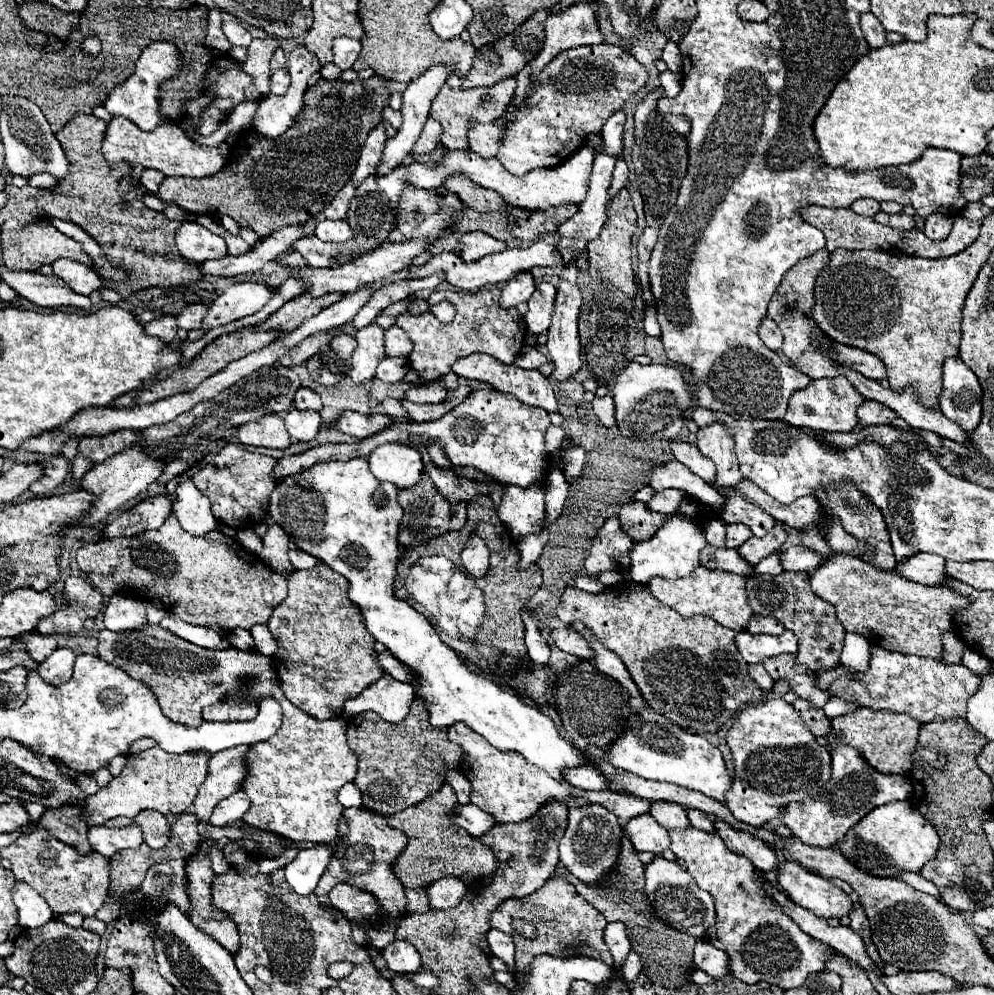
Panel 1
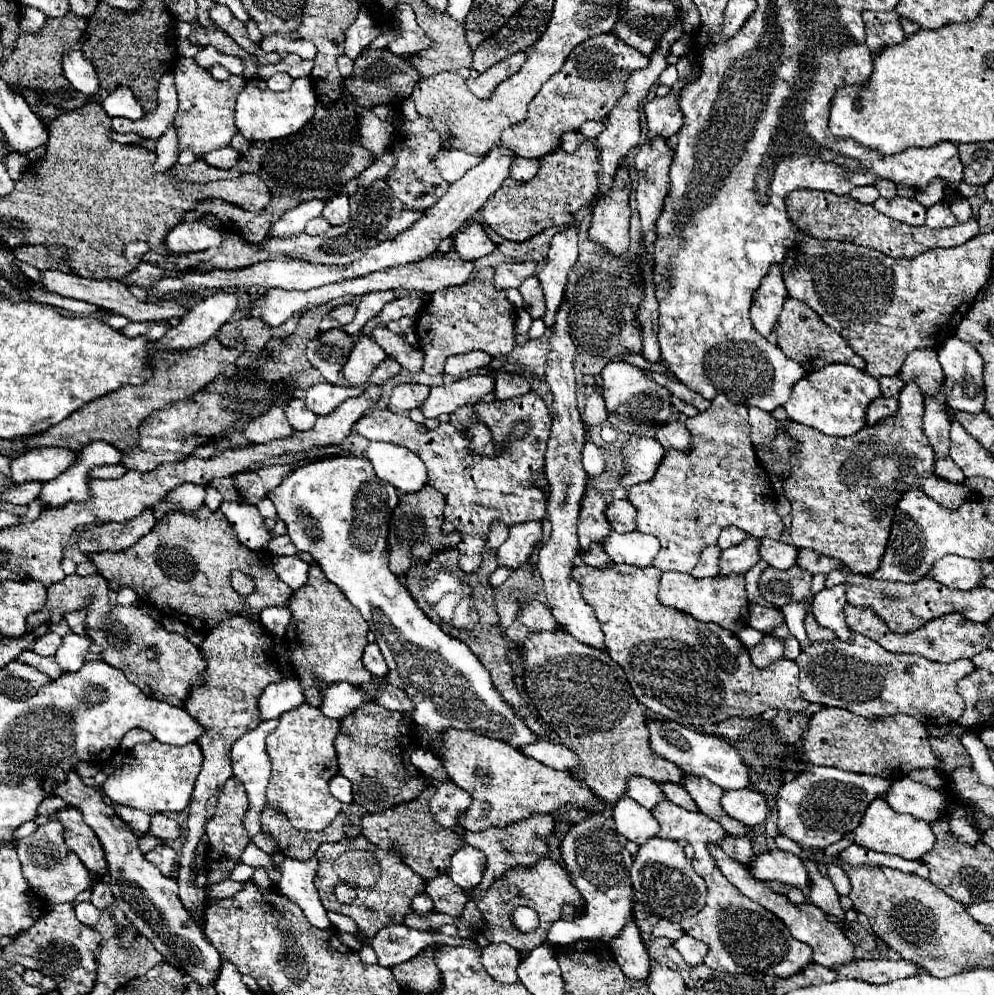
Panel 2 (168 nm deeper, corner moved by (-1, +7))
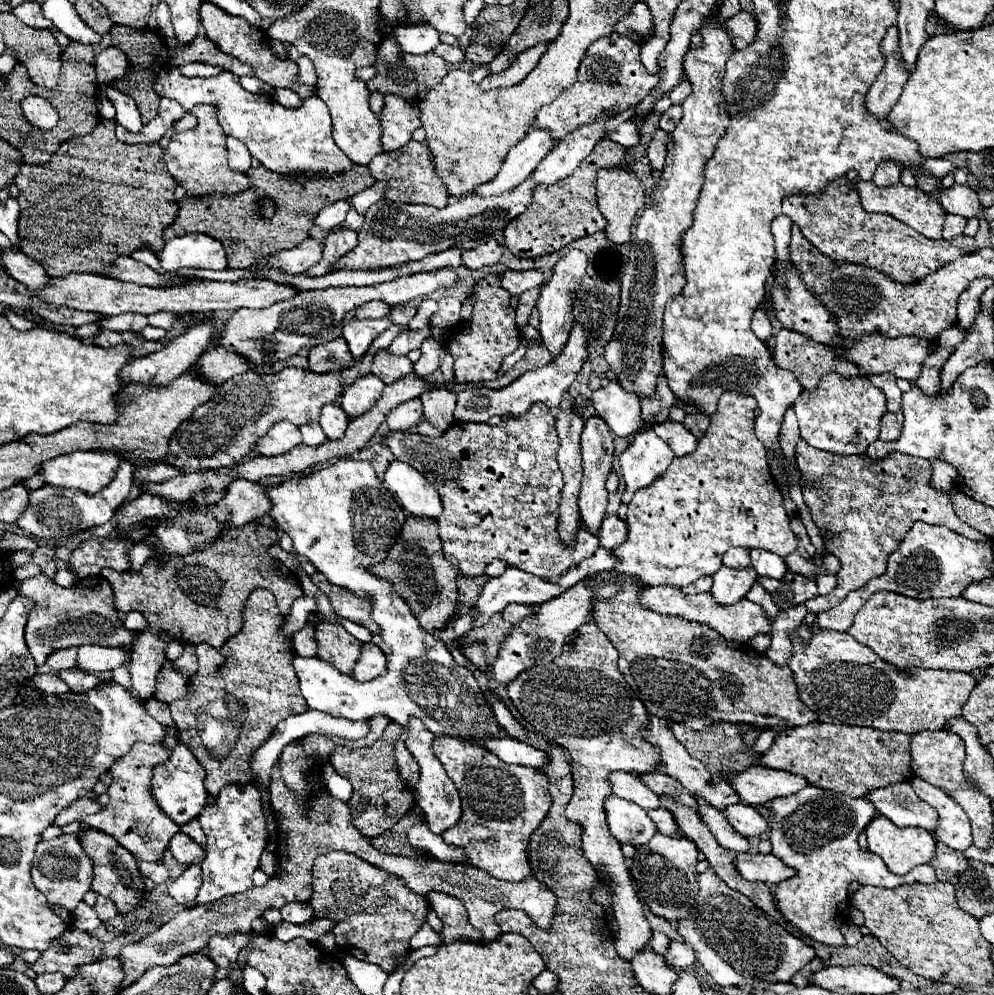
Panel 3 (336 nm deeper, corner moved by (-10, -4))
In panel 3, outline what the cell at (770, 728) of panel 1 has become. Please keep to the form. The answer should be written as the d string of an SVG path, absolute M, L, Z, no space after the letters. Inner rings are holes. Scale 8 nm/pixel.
M738 803L738 805L728 805L724 809L724 815L728 819L728 823L732 825L732 829L736 833L740 833L742 837L758 837L762 835L768 825L766 825L766 819L750 805L744 805L744 803Z

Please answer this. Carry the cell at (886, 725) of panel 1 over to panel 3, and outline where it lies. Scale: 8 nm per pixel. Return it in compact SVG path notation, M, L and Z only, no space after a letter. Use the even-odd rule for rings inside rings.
M816 723L780 731L772 747L756 759L756 765L802 775L812 785L822 789L830 789L850 797L864 797L872 789L910 781L914 777L910 769L908 743L910 737L904 733L888 733L852 725Z

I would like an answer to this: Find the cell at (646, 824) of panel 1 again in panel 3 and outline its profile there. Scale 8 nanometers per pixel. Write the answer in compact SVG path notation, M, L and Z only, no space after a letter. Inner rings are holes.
M610 795L604 801L604 811L608 829L620 843L648 843L652 833L656 833L656 825L652 825L652 819L646 815L646 811L632 801Z

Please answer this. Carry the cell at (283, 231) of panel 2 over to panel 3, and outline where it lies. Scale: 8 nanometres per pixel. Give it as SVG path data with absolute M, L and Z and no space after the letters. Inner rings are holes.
M346 199L344 201L336 201L336 203L328 205L328 209L320 211L316 215L316 227L320 227L322 231L328 231L328 229L340 225L348 211L350 211L350 201L346 201Z

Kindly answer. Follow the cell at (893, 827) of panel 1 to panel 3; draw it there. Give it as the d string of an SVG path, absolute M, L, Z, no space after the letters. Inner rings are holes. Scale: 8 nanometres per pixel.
M874 817L868 825L866 825L866 835L868 835L868 849L872 853L876 853L888 867L888 871L896 873L896 875L906 875L910 869L914 869L916 865L922 863L930 863L934 849L936 849L936 841L932 837L930 831L920 829L920 827L896 827L892 821L888 821L886 817Z

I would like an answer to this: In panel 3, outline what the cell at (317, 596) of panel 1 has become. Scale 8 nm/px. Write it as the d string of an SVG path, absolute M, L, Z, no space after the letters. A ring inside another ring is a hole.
M320 621L316 625L316 641L320 659L330 661L340 673L352 673L352 667L360 655L360 641L356 637L352 637L342 625Z

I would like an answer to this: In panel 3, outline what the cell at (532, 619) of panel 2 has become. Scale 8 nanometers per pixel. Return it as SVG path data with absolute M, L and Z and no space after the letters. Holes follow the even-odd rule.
M510 603L502 609L502 619L506 623L516 623L516 621L522 621L524 617L530 617L534 613L534 607L530 605L518 605L518 603Z

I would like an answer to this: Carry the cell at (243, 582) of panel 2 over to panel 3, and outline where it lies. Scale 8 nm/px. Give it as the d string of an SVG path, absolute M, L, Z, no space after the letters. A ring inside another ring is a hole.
M256 589L244 607L244 627L236 637L222 647L196 645L198 671L188 681L186 697L170 703L180 741L204 767L204 787L214 797L224 785L252 783L252 753L272 735L278 721L310 709L300 695L292 667L294 645L282 633L284 621L272 593Z

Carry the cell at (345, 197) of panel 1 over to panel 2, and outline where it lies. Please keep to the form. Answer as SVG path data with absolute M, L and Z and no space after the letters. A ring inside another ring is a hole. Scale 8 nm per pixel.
M337 194L335 198L327 200L325 210L323 210L323 218L327 218L333 226L347 222L347 218L349 218L349 196Z

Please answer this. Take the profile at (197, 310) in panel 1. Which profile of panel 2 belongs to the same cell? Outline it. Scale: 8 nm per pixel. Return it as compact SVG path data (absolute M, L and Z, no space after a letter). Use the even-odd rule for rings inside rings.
M47 270L43 272L43 286L47 286L49 290L55 290L57 294L75 298L75 300L85 300L91 302L99 308L105 310L113 310L117 314L127 316L133 322L145 322L145 320L169 320L169 318L183 318L189 310L175 302L175 300L157 300L157 302L139 302L137 298L133 298L133 294L127 290L127 284L123 284L121 280L87 280L83 276L77 274L65 274L59 270Z

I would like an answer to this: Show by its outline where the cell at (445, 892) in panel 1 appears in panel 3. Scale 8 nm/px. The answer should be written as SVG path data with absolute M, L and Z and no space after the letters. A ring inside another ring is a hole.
M438 891L428 893L426 899L430 901L430 905L434 907L434 911L438 913L438 917L442 921L442 933L440 933L442 943L454 943L460 939L470 939L476 943L482 941L480 931L470 925L466 909L460 899L438 893Z

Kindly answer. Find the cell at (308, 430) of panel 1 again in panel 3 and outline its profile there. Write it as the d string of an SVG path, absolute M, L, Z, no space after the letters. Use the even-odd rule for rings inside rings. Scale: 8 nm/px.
M310 421L308 425L302 425L302 427L300 427L300 431L302 431L304 445L318 447L318 445L322 445L322 443L326 441L326 437L324 437L324 431L320 429L318 421Z

